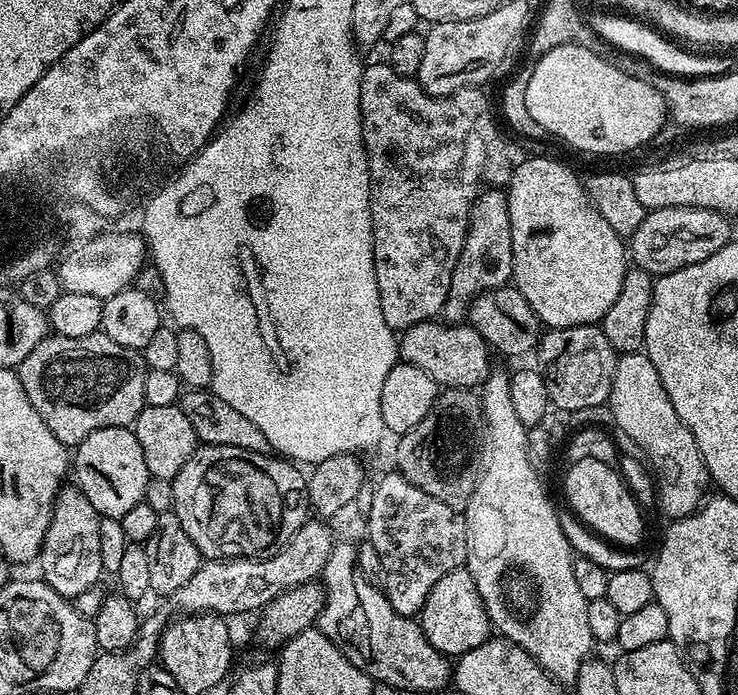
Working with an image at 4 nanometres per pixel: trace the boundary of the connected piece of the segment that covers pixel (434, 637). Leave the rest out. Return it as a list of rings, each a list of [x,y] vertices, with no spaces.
[[[467,567],[450,570],[446,578],[438,578],[438,582],[434,582],[434,590],[430,590],[426,602],[420,607],[418,623],[426,634],[430,646],[434,646],[434,650],[449,658],[459,658],[462,654],[488,643],[490,639],[488,612]]]

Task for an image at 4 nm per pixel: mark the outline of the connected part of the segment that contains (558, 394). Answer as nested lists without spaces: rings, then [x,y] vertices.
[[[583,324],[569,328],[548,328],[535,349],[535,363],[544,376],[549,401],[564,412],[580,412],[583,408],[607,405],[618,353],[606,342],[603,327]]]

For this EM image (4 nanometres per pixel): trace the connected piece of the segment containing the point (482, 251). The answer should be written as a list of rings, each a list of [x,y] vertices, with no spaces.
[[[488,186],[476,195],[472,209],[468,215],[468,229],[462,246],[462,254],[458,254],[458,262],[454,266],[454,274],[450,282],[448,297],[444,303],[443,319],[448,322],[460,322],[467,317],[468,308],[478,294],[490,288],[503,288],[512,280],[512,227],[510,226],[510,206],[508,194],[503,187]]]

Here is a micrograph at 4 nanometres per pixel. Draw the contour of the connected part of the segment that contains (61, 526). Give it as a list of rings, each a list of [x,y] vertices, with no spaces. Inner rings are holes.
[[[64,486],[52,506],[52,521],[44,535],[44,545],[40,547],[39,575],[58,595],[75,598],[84,591],[97,587],[100,576],[105,575],[102,566],[102,549],[98,526],[102,517],[90,506],[90,502],[75,486]],[[60,543],[60,544],[56,544]]]

